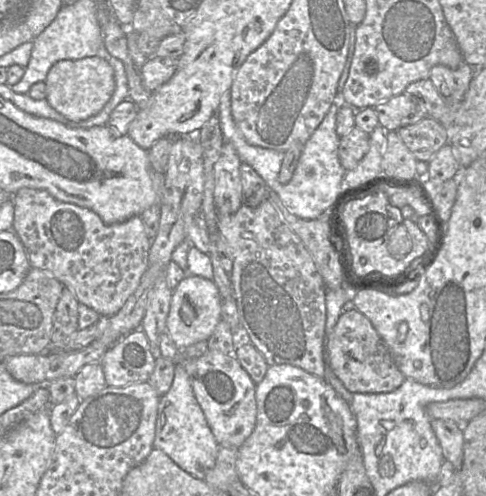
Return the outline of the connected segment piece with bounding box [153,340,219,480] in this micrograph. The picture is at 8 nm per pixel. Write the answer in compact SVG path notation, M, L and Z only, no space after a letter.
M208 340L200 341L180 350L179 361L175 363L173 383L169 391L159 400L153 442L154 448L163 451L182 470L199 480L204 480L207 473L215 466L219 444L195 398L190 378L183 363L199 358L207 351Z

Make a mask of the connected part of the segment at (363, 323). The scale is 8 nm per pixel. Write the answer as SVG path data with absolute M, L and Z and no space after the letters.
M356 309L342 312L333 331L327 337L325 334L325 364L330 367L345 388L353 394L389 393L399 388L406 379L371 322Z

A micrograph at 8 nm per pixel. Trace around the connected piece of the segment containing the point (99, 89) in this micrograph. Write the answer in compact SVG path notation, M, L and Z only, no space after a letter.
M99 56L61 60L50 68L44 83L48 104L68 120L79 122L99 113L110 100L115 89L115 74L110 63Z

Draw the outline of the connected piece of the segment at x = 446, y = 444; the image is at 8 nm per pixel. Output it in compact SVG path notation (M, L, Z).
M431 419L431 427L441 446L445 461L449 461L459 470L463 463L464 427L459 427L451 420Z

